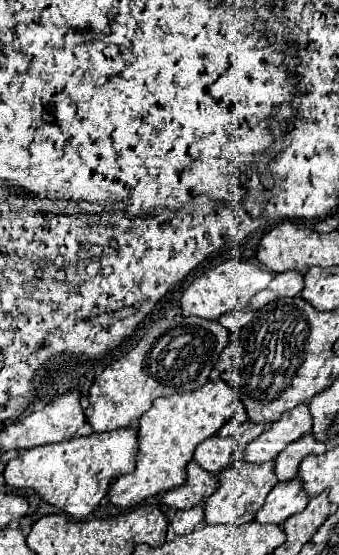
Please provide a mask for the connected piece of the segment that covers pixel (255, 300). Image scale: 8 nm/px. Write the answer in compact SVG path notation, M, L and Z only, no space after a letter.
M294 270L282 272L282 274L274 274L270 286L266 290L258 292L256 296L252 296L250 308L258 310L260 306L264 306L264 304L268 304L272 300L284 298L284 296L290 296L290 298L298 296L302 292L302 284L304 284L302 276L304 276L302 272L294 272Z

